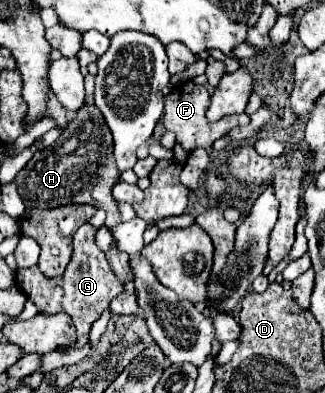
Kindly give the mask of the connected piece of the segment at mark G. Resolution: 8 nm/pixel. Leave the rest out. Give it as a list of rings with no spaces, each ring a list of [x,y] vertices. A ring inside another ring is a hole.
[[[82,224],[76,230],[72,260],[70,260],[66,272],[58,278],[46,278],[36,266],[16,270],[16,286],[20,286],[20,290],[24,290],[24,294],[36,304],[38,312],[44,312],[44,314],[66,312],[74,318],[74,326],[78,332],[78,340],[74,344],[76,348],[82,348],[88,342],[90,326],[110,306],[112,298],[124,290],[122,282],[112,274],[112,268],[110,268],[104,252],[100,252],[100,248],[96,246],[94,234],[96,234],[96,228],[92,224]]]

